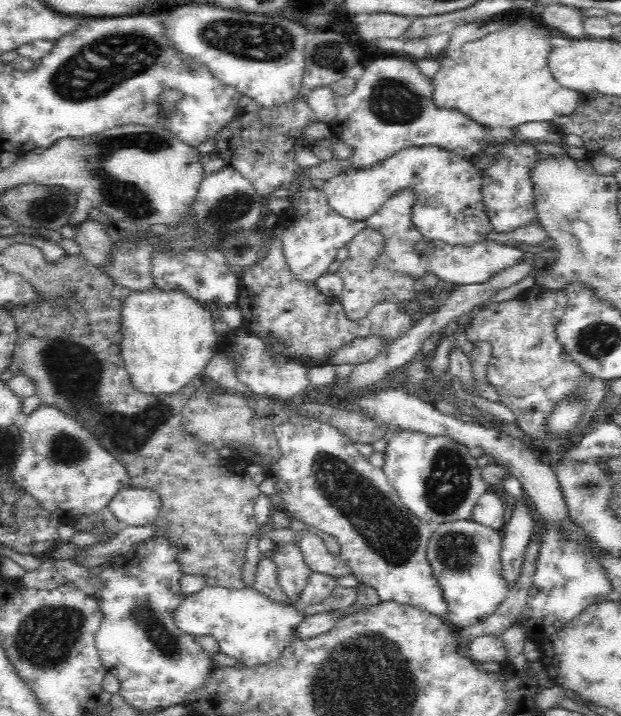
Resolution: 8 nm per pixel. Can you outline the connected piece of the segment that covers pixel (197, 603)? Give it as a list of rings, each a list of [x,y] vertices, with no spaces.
[[[206,586],[194,596],[185,596],[174,619],[180,630],[195,637],[212,635],[224,654],[253,667],[278,660],[284,648],[296,641],[298,628],[307,617],[306,611],[270,599],[253,586],[237,589]]]

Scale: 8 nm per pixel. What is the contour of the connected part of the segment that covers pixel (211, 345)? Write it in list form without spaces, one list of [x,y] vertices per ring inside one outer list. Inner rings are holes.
[[[154,286],[142,292],[131,292],[122,304],[121,354],[134,387],[146,393],[168,394],[181,390],[192,378],[202,374],[215,355],[219,334],[214,331],[214,318],[207,305],[178,291],[167,291]]]

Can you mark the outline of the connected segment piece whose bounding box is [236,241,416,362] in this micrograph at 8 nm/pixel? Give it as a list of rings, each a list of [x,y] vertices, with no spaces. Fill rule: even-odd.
[[[278,241],[268,244],[266,256],[259,262],[250,265],[239,272],[240,289],[237,305],[244,315],[244,325],[241,328],[258,335],[260,339],[266,335],[274,335],[276,339],[282,337],[288,341],[286,349],[268,347],[273,356],[311,356],[315,360],[322,360],[322,356],[330,356],[338,352],[346,344],[361,338],[376,336],[386,343],[396,340],[410,330],[416,318],[410,318],[397,309],[397,303],[384,301],[376,303],[359,319],[350,319],[336,297],[326,297],[314,283],[294,280],[286,267],[282,247]]]

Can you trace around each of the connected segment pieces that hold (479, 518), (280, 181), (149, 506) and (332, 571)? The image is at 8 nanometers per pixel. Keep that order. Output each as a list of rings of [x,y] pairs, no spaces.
[[[490,487],[487,488],[486,492],[482,492],[482,496],[478,496],[478,500],[474,503],[470,520],[501,533],[506,524],[504,501]]]
[[[302,88],[300,94],[294,99],[291,100],[290,102],[278,105],[277,107],[274,108],[269,108],[269,109],[263,109],[258,112],[258,114],[254,114],[252,116],[251,114],[243,114],[239,112],[238,118],[236,120],[232,120],[226,128],[223,128],[220,132],[218,132],[217,136],[214,136],[217,138],[217,147],[215,148],[216,153],[220,155],[224,160],[226,160],[226,163],[228,163],[228,166],[232,167],[236,172],[241,173],[242,176],[245,176],[246,179],[248,179],[254,187],[254,190],[260,195],[263,196],[269,200],[272,201],[272,192],[276,189],[283,189],[283,188],[291,188],[291,190],[296,186],[295,181],[290,182],[292,180],[292,176],[294,176],[294,172],[298,170],[300,172],[300,176],[298,177],[298,180],[300,179],[301,176],[304,176],[302,168],[299,168],[297,164],[292,160],[294,151],[296,148],[303,146],[301,142],[301,138],[299,138],[299,132],[301,131],[302,127],[305,127],[305,124],[311,123],[312,121],[318,121],[317,118],[315,117],[315,114],[313,113],[313,110],[309,107],[309,104],[306,102],[306,95],[310,92],[310,90],[306,88]]]
[[[128,486],[109,502],[119,525],[135,527],[154,523],[161,508],[160,496],[153,489]]]
[[[307,530],[298,531],[293,540],[304,551],[306,563],[308,563],[312,572],[332,575],[337,579],[352,574],[350,563],[346,563],[340,557],[340,554],[334,554],[328,551],[328,548],[324,545],[324,539],[318,535],[318,532],[312,533]]]

